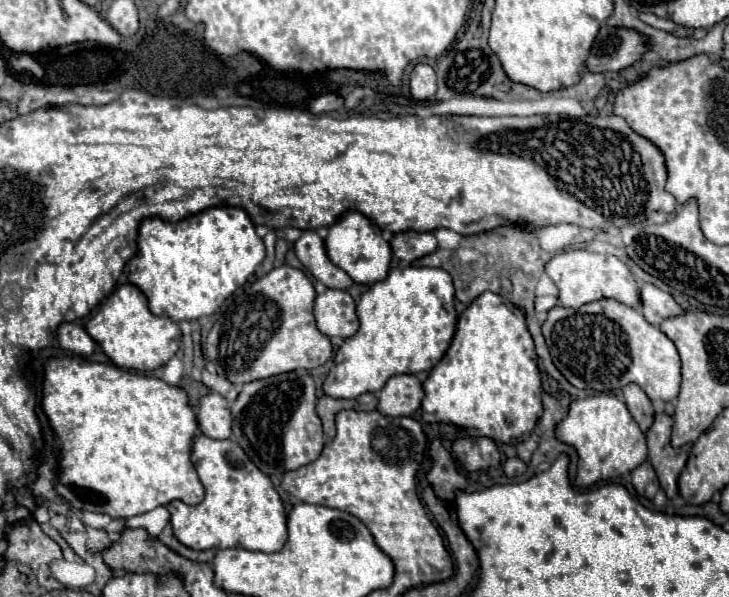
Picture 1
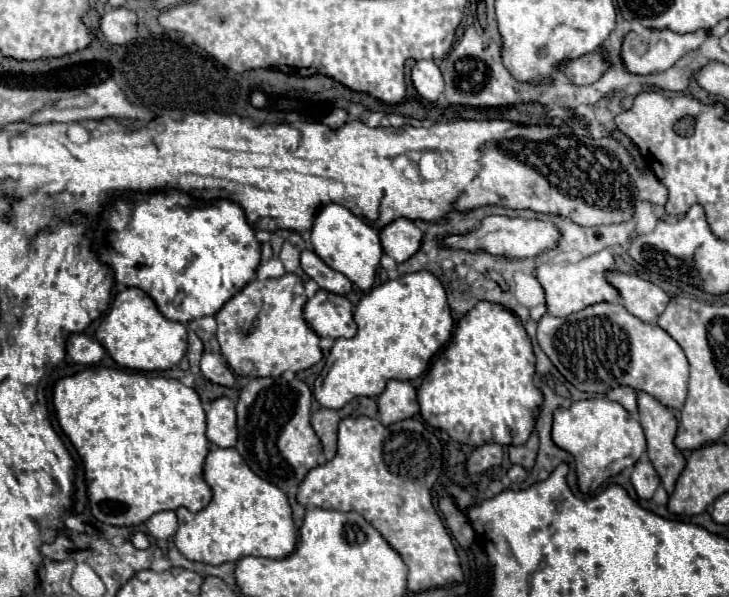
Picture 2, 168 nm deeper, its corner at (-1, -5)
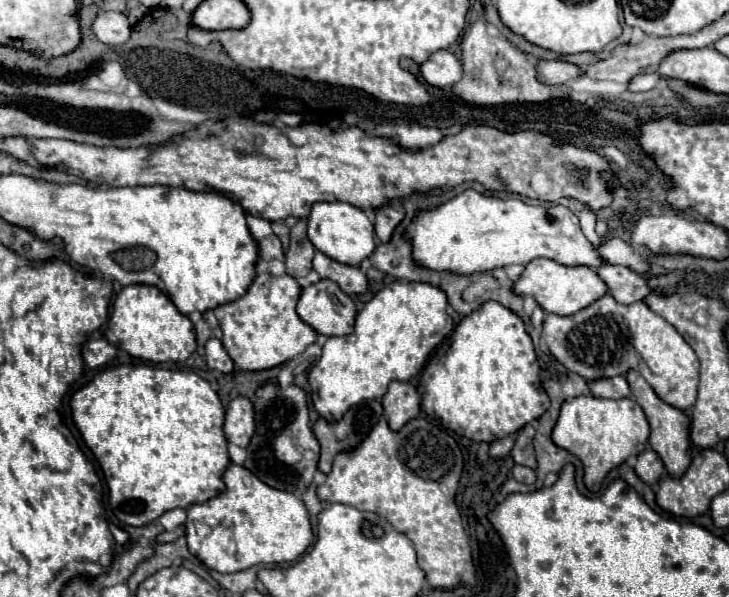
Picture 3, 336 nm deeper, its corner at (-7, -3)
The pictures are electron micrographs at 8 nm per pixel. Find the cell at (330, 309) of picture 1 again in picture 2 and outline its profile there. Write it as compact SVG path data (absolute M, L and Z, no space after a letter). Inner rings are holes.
M318 290L316 296L306 302L304 318L318 336L352 338L358 330L350 300L326 290Z

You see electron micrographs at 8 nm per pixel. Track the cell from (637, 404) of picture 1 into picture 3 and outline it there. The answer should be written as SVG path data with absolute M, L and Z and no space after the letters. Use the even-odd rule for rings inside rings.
M624 376L588 380L588 388L592 396L596 398L628 398L630 396L630 388Z

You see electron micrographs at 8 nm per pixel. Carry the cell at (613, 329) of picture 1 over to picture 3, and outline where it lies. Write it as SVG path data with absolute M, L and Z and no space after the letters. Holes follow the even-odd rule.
M606 294L572 316L546 314L542 338L552 356L584 380L622 376L628 370L638 370L666 404L686 410L696 402L700 362L694 350L672 324L654 314L644 302L624 306Z

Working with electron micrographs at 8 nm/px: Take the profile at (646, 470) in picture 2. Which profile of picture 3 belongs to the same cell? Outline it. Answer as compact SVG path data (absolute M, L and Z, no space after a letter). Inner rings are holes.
M646 448L638 454L638 464L634 466L634 470L646 484L656 484L658 478L664 474L664 464L652 448Z

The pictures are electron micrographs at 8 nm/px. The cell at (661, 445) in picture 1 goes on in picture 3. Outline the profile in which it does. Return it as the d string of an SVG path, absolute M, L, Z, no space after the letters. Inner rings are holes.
M628 370L626 380L630 384L630 390L632 390L636 402L642 406L644 414L648 416L648 422L650 422L650 428L652 428L648 442L650 442L652 450L658 452L658 456L662 458L670 476L676 476L676 478L682 476L686 472L686 468L690 466L690 460L692 460L690 452L688 452L688 448L690 448L690 418L682 410L662 402L656 396L656 392L650 388L650 384L636 370Z

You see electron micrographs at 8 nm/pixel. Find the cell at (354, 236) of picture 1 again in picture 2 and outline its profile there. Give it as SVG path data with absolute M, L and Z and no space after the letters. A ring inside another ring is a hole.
M326 204L316 214L316 222L312 228L312 246L314 252L334 270L348 276L360 290L370 290L376 278L376 270L382 258L380 236L374 228L364 224L358 216L354 216L348 208L340 204Z

